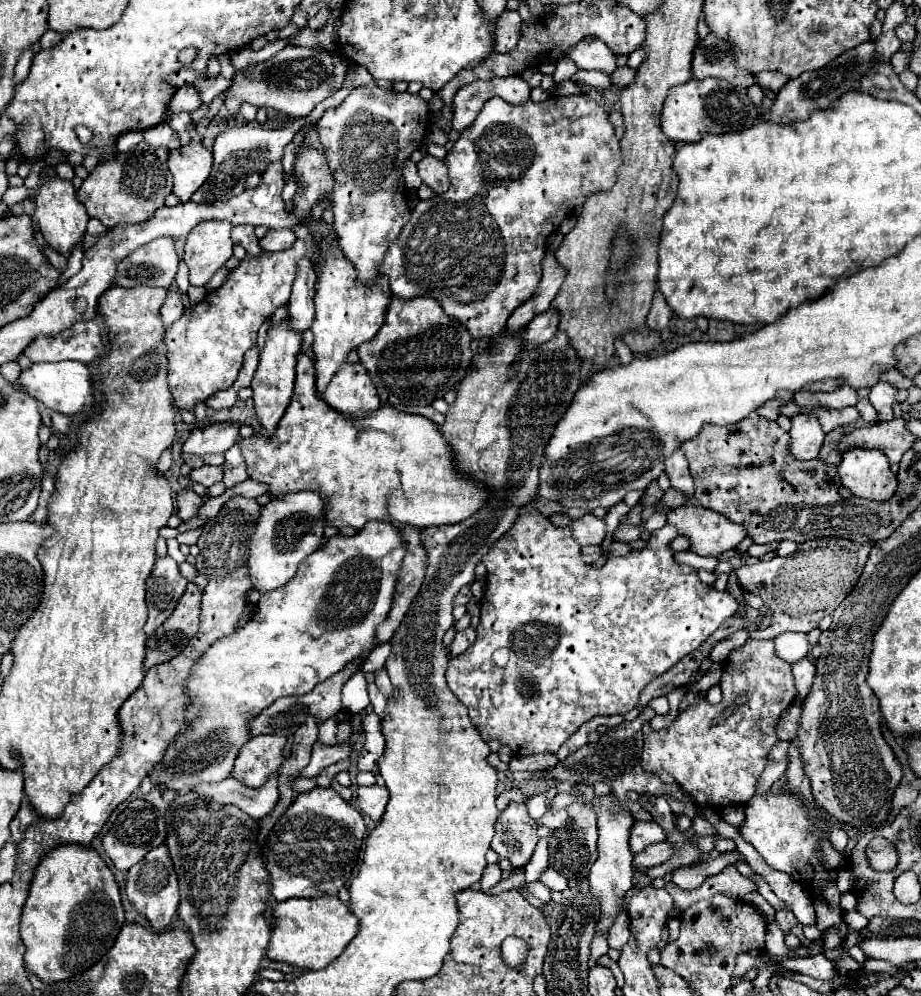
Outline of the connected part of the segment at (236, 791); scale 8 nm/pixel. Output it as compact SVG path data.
M274 773L274 777L270 777L270 781L262 785L262 789L250 789L246 785L240 785L238 779L226 779L220 783L196 785L194 791L218 803L232 803L240 807L244 813L248 813L250 817L254 817L256 821L260 821L262 817L272 815L272 811L280 801L278 777L280 773Z

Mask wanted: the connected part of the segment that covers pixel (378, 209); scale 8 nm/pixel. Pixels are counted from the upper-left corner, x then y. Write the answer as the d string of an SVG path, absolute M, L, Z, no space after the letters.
M362 85L350 91L342 105L328 109L318 121L320 143L324 147L324 155L334 173L334 189L330 193L332 209L334 209L334 229L338 233L338 243L354 263L358 271L358 281L370 281L376 277L378 267L388 251L388 245L398 239L406 221L410 221L410 209L406 205L406 185L402 177L404 161L422 145L422 139L430 131L430 109L428 103L420 95L412 95L408 91L384 91L376 85Z

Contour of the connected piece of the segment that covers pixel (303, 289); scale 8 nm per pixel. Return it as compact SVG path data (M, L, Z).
M302 259L296 265L296 279L288 301L290 327L294 331L310 329L314 321L314 293L316 293L316 271L310 259Z

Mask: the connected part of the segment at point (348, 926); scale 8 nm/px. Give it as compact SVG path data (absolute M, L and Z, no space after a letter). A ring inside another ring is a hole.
M322 895L314 899L290 899L274 903L272 907L272 939L266 957L272 961L284 961L300 969L324 969L334 961L346 945L358 933L358 919L346 909L338 897Z

